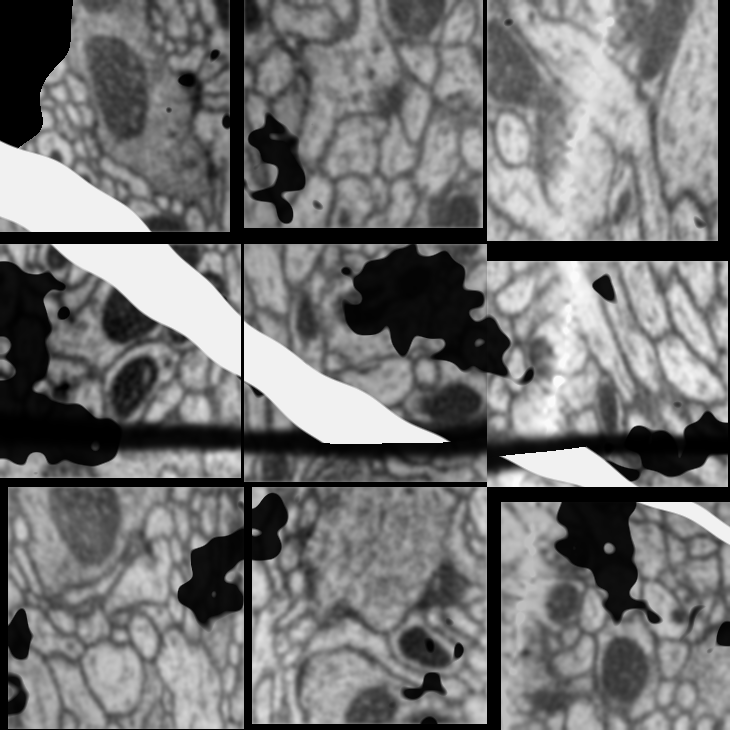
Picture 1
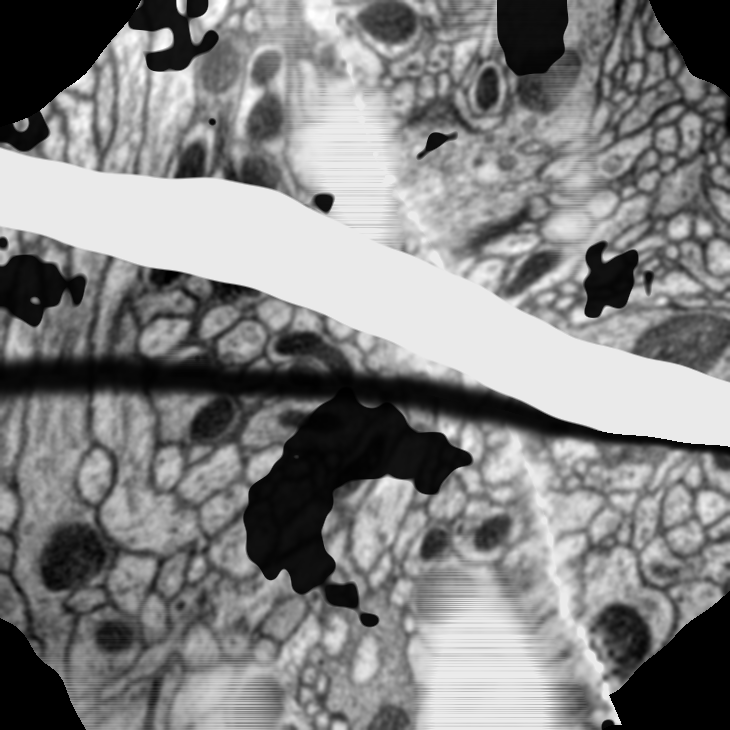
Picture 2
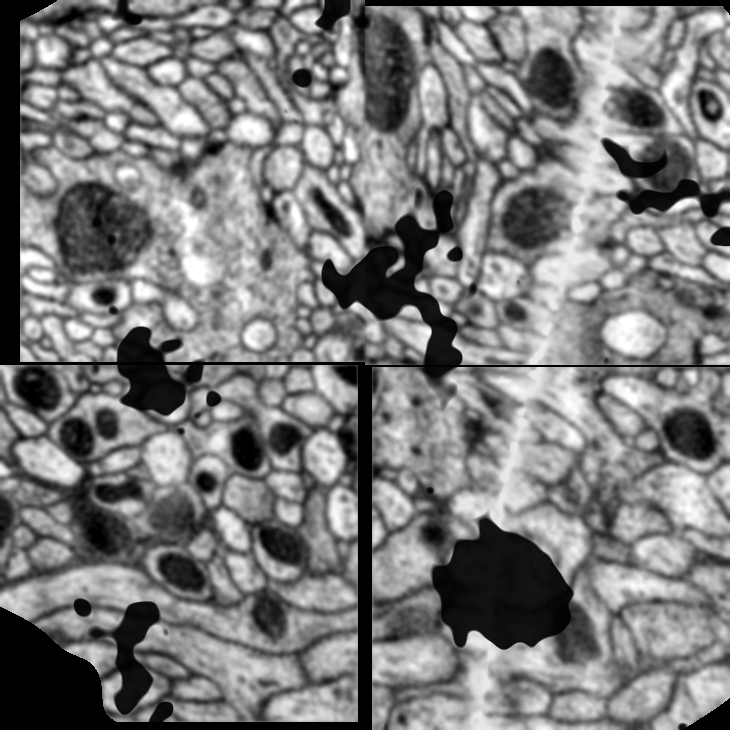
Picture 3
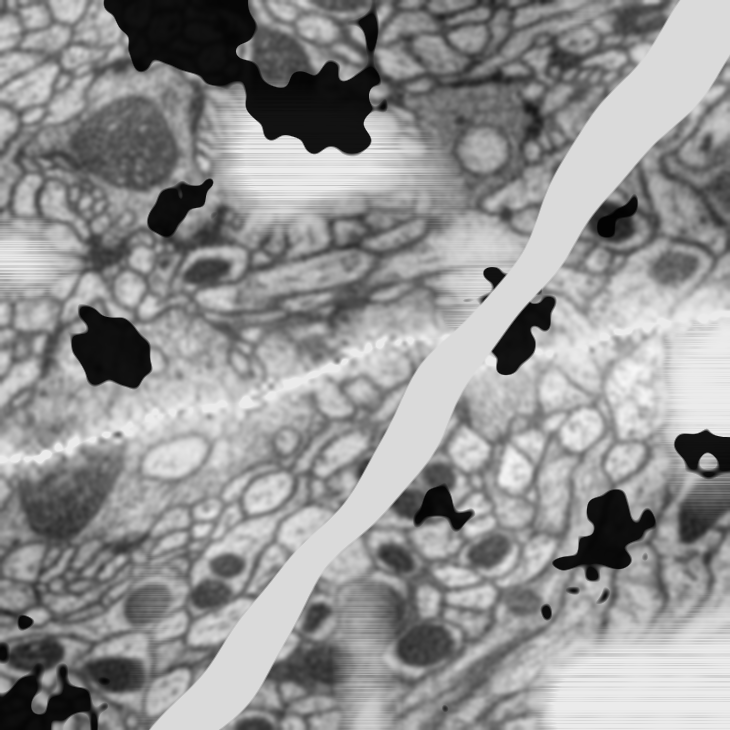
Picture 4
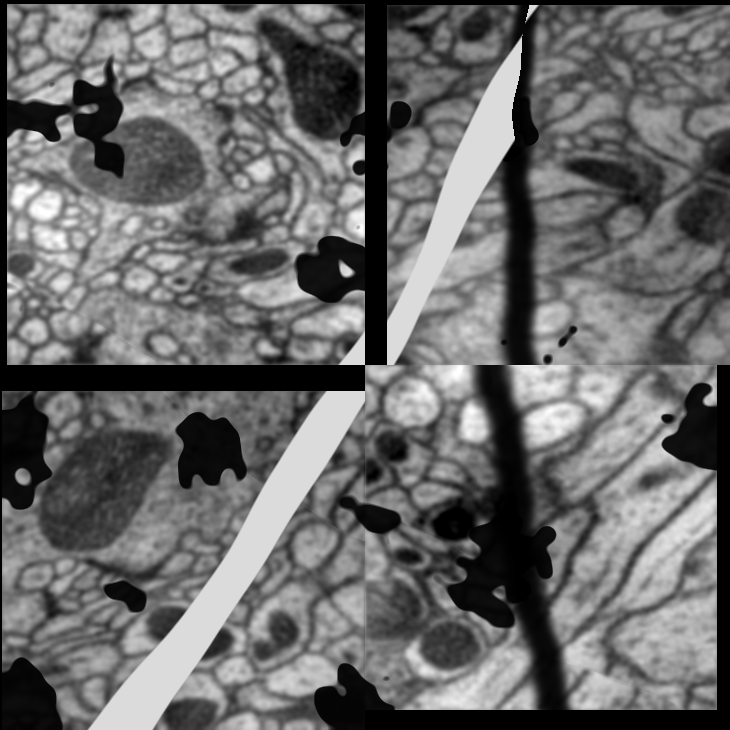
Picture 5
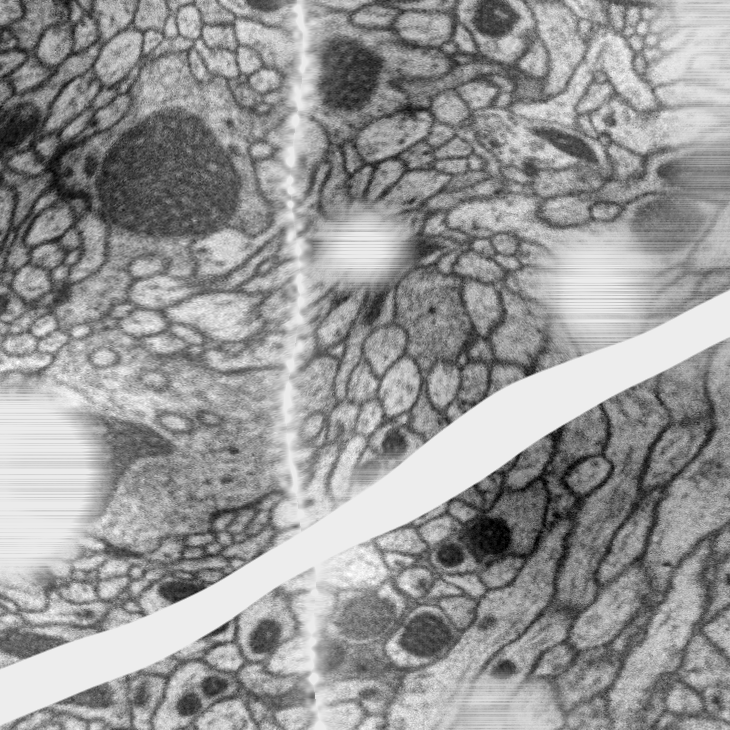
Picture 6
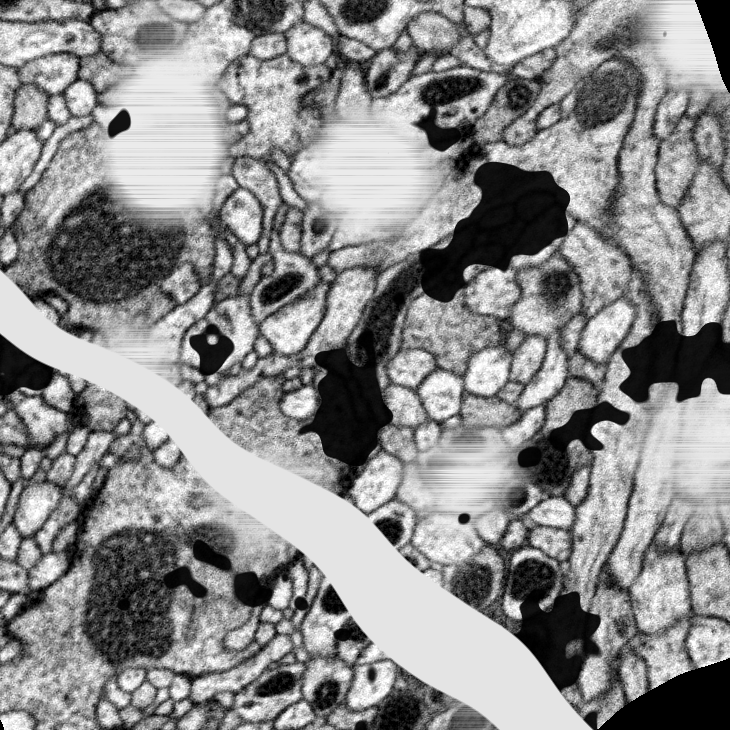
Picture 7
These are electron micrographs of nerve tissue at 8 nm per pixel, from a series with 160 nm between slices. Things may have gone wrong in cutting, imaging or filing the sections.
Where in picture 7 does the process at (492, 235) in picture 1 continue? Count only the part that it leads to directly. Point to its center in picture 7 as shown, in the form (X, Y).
(550, 460)

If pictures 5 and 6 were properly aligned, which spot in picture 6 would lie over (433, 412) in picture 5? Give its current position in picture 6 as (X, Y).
(418, 391)

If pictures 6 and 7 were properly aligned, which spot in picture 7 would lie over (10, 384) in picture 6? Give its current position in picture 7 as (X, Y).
(64, 521)

